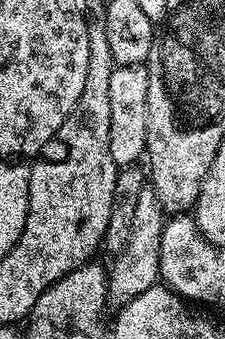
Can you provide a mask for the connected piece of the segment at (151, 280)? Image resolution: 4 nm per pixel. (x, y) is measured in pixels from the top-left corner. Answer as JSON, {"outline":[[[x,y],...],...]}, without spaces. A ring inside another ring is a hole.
{"outline":[[[145,185],[137,199],[136,212],[133,213],[133,229],[129,237],[129,242],[119,255],[112,258],[107,276],[107,298],[112,304],[122,305],[133,301],[145,289],[156,286],[160,282],[161,269],[160,245],[161,233],[167,217],[160,205],[155,190],[149,185]]]}

